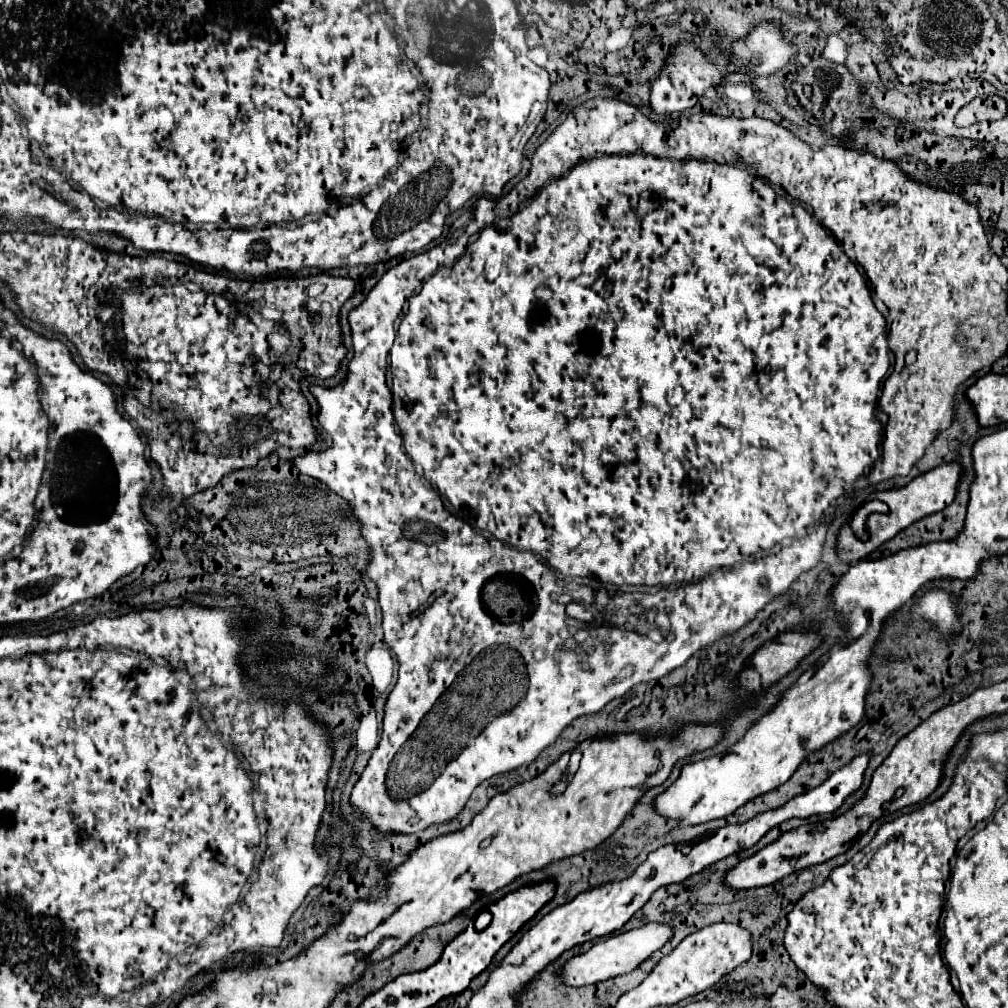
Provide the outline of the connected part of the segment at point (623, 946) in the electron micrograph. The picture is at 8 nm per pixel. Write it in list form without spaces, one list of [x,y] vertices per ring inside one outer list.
[[[645,923],[637,929],[619,933],[619,935],[611,935],[611,937],[595,943],[587,953],[581,953],[581,955],[569,959],[561,971],[561,979],[567,985],[581,987],[581,985],[593,985],[599,981],[607,981],[609,977],[629,973],[639,963],[649,959],[655,951],[659,951],[671,937],[673,937],[673,929],[667,923]]]

